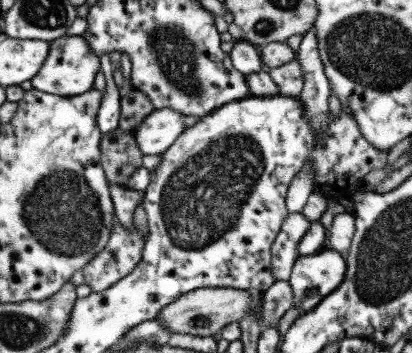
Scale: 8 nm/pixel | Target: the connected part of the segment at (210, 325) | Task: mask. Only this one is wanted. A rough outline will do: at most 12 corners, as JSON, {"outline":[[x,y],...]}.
{"outline":[[199,288],[155,318],[171,332],[213,336],[263,310],[248,289]]}

